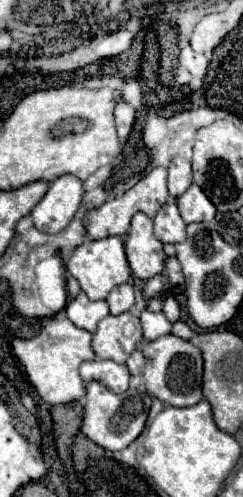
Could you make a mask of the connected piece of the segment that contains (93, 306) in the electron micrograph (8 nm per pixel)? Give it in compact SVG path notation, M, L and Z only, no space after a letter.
M80 293L76 299L68 301L66 315L76 327L94 333L98 321L108 315L108 303L106 301L92 301L84 293Z

